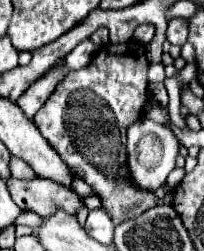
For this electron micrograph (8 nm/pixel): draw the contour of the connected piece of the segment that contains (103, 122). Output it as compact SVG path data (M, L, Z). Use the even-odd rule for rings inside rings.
M133 43L133 55L123 45L107 45L95 55L95 63L85 69L73 71L47 99L45 107L33 117L35 127L47 139L47 143L59 153L59 157L85 179L93 191L101 197L103 209L113 223L141 215L157 205L157 197L147 191L139 191L127 181L125 165L125 129L141 117L147 95L147 69L149 61L141 47Z

